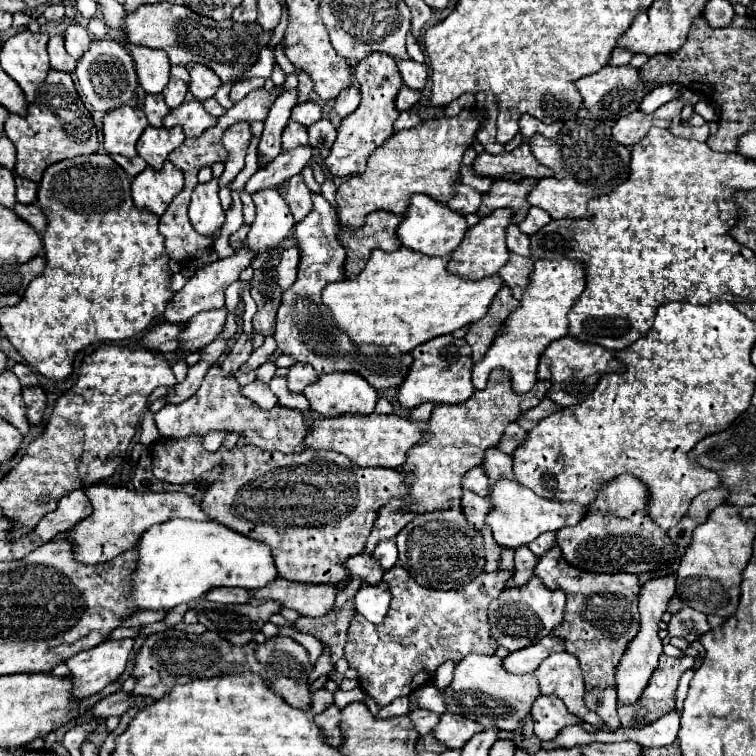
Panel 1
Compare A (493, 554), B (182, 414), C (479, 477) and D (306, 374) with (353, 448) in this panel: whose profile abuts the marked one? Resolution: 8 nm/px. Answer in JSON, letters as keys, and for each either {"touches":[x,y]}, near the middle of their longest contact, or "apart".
{"A":"apart","B":{"touches":[306,434]},"C":"apart","D":"apart"}

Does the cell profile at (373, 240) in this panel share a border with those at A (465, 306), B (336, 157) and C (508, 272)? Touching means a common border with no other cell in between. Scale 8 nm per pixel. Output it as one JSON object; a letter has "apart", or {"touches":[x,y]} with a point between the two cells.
{"A":{"touches":[368,260]},"B":"apart","C":"apart"}

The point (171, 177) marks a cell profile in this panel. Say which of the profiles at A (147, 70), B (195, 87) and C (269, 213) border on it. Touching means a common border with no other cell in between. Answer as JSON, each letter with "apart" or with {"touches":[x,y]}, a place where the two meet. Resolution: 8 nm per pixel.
{"A":"apart","B":"apart","C":"apart"}

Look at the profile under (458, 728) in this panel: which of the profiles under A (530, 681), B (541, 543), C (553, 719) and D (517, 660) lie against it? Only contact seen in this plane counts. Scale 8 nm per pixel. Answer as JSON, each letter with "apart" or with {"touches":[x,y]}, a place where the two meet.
{"A":{"touches":[467,718]},"B":"apart","C":"apart","D":"apart"}

